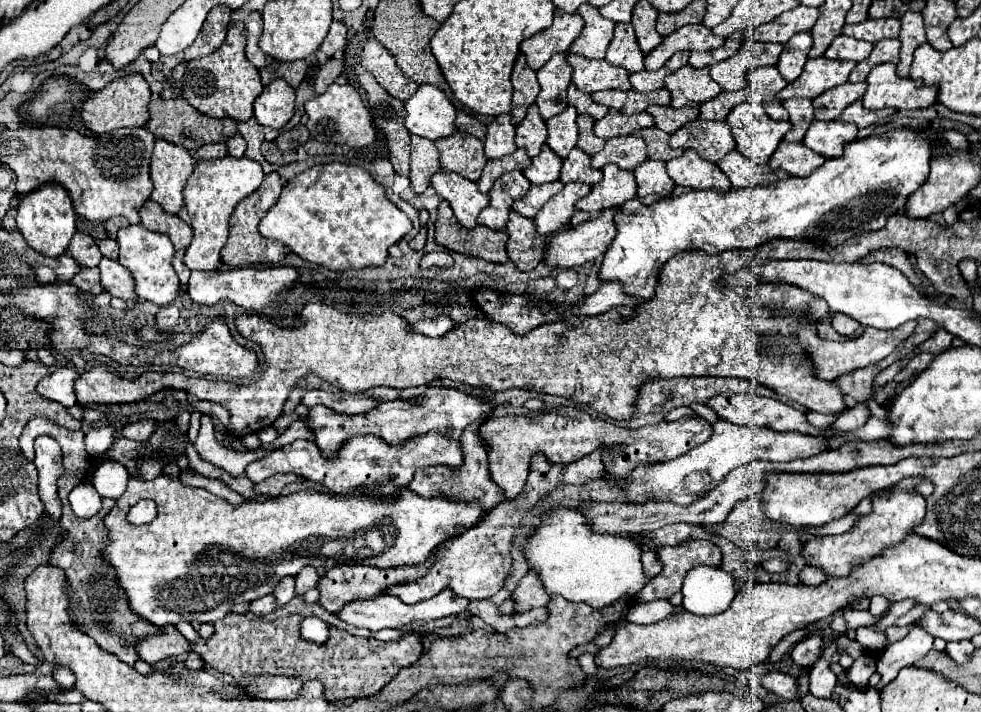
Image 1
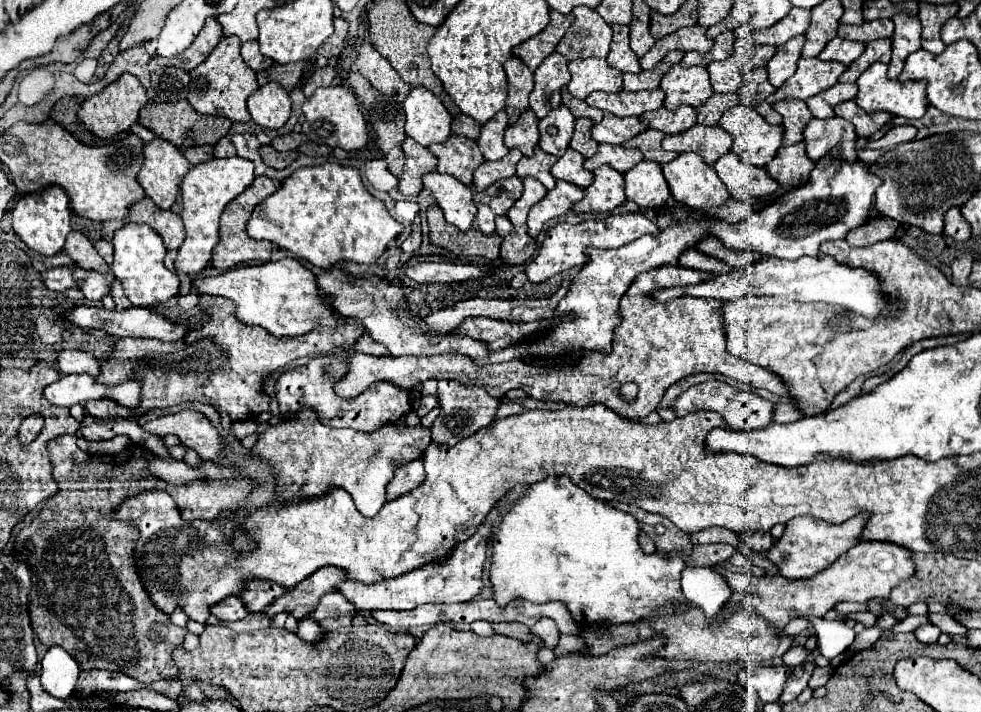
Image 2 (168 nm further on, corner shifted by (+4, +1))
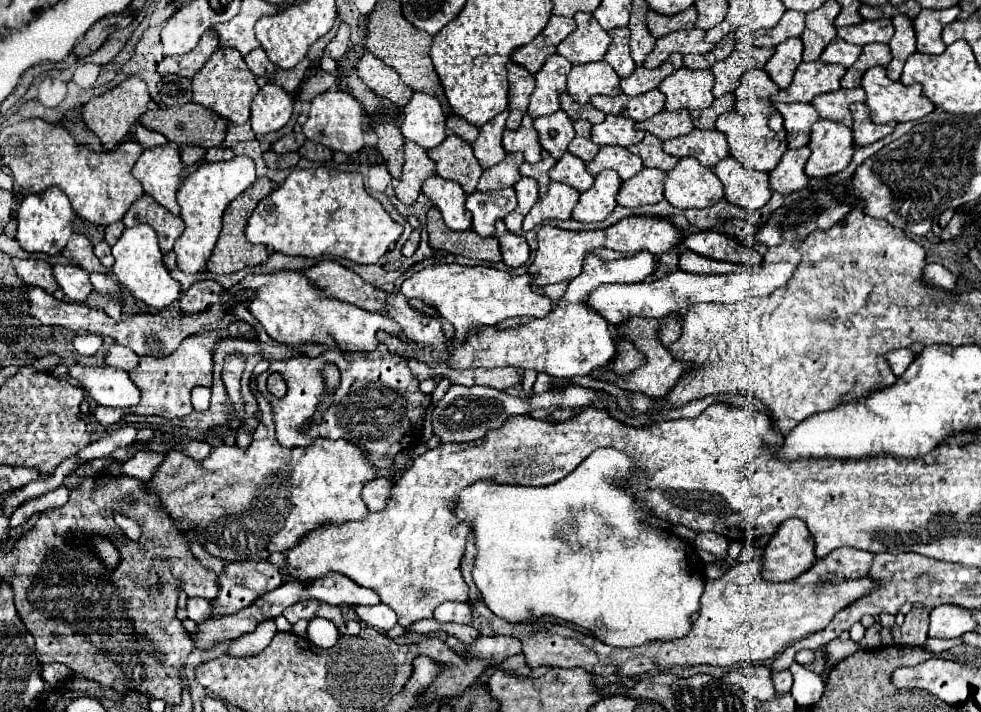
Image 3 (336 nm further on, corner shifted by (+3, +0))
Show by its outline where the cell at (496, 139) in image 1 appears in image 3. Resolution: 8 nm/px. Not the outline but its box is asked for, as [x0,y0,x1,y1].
[472,112,508,168]

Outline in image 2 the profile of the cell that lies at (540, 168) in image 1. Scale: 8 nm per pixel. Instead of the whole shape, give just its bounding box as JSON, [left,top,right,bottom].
[517,145,557,189]

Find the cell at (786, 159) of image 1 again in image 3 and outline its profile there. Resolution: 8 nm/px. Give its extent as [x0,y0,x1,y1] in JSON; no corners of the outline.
[770,146,810,194]

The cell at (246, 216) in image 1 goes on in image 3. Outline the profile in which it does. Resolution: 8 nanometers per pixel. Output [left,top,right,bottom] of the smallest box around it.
[208,178,272,274]

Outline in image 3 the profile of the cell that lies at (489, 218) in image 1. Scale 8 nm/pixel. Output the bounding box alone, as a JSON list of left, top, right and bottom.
[466,188,516,236]

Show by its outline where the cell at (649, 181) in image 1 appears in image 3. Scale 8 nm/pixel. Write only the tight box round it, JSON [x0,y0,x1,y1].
[618,168,664,206]

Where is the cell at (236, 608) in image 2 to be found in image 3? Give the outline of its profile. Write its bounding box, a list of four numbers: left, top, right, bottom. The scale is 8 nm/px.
[188,598,216,622]

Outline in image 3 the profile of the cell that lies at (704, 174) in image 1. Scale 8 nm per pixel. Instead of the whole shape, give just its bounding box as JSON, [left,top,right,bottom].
[664,158,724,208]

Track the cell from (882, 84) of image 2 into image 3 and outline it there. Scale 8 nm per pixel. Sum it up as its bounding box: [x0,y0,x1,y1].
[862,66,934,124]

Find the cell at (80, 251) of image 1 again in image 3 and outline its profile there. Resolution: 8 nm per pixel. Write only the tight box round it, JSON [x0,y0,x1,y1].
[66,234,110,274]

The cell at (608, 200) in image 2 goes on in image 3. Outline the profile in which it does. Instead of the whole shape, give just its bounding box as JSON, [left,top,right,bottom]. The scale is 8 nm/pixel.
[572,170,620,222]

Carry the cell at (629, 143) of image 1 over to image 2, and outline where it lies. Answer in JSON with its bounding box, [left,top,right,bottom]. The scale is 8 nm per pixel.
[585,145,643,173]

